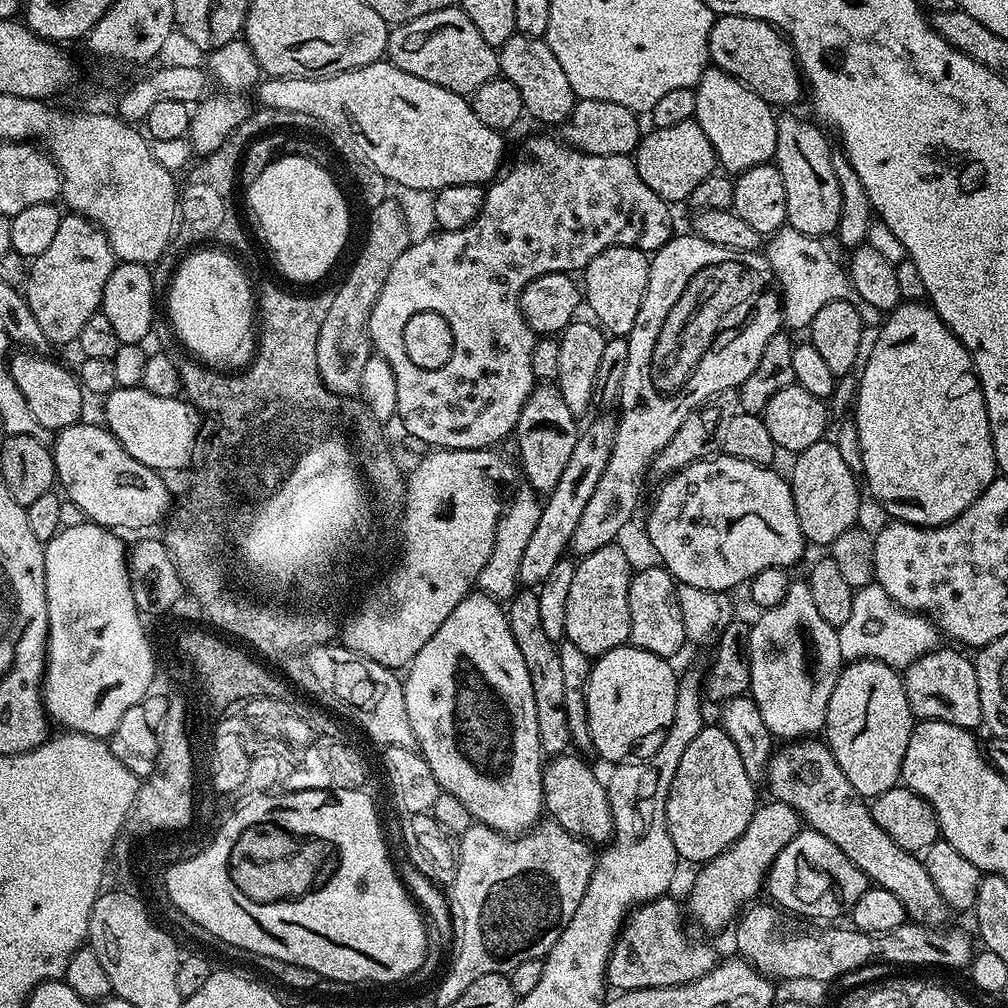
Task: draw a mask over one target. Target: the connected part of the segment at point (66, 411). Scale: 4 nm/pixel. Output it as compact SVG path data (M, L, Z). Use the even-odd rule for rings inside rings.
M24 350L16 353L7 361L8 373L14 378L18 390L22 390L22 398L26 398L30 414L50 430L68 428L71 424L81 423L83 416L80 415L84 412L86 393L80 387L77 373L73 369L71 372L70 369L63 368L54 360L55 358L29 354Z

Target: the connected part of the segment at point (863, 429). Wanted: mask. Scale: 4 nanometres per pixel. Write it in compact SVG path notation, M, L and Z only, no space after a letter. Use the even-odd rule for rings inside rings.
M902 302L897 308L893 308L887 313L886 319L879 325L880 333L876 336L876 341L872 344L872 349L867 349L866 359L863 361L864 373L860 376L860 389L856 392L856 417L854 423L858 430L858 442L862 450L862 473L863 483L872 491L872 496L889 512L892 520L901 520L907 524L917 524L927 528L937 528L962 514L973 504L990 486L992 481L997 479L998 469L996 466L996 455L992 445L992 435L990 434L990 422L986 414L984 405L984 391L980 385L980 380L976 377L976 367L972 365L972 356L966 350L964 343L953 334L942 322L942 318L927 303L908 304Z

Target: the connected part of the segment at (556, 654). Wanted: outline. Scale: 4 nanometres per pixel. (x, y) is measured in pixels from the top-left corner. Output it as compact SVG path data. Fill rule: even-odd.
M520 590L506 604L506 615L510 634L522 650L526 661L526 670L530 670L530 686L534 686L534 715L538 717L538 738L540 751L551 758L567 753L572 739L570 726L566 722L564 699L566 698L566 678L562 674L562 658L557 641L551 640L542 627L542 618L538 618L538 598L532 590Z

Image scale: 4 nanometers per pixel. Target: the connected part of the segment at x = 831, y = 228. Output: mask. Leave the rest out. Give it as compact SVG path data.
M781 115L776 122L776 155L774 157L774 163L776 169L782 174L782 186L786 186L786 214L788 215L786 224L787 227L798 230L802 234L807 236L815 236L817 238L828 238L835 233L838 222L840 221L840 211L842 210L842 190L840 189L840 183L838 182L838 174L834 174L834 162L832 161L832 154L834 148L833 145L828 145L828 140L811 124L808 120L799 120L796 116L783 116Z

